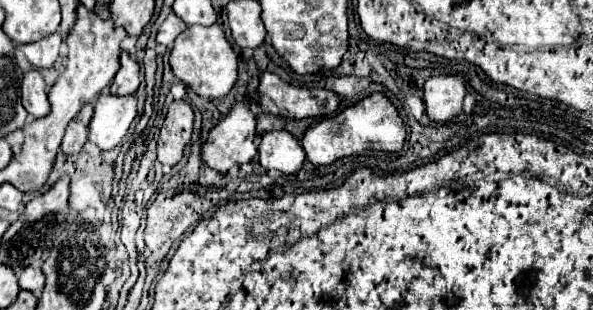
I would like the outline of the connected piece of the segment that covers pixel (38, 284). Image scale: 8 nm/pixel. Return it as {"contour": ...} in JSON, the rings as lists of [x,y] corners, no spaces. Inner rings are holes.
{"contour":[[[27,266],[19,276],[19,284],[21,284],[21,290],[31,290],[33,294],[41,294],[45,286],[45,274],[41,268]]]}

